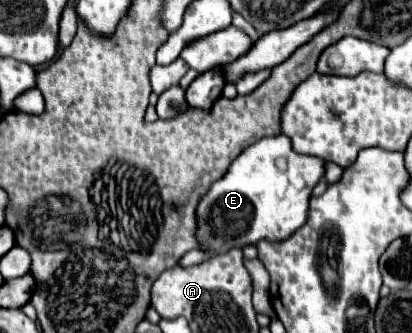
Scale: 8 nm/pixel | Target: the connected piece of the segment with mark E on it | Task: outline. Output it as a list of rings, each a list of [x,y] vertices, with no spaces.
[[[287,135],[263,137],[249,145],[229,167],[223,179],[213,183],[197,207],[197,237],[203,249],[225,253],[261,239],[283,241],[305,225],[313,187],[325,175],[325,159],[293,151]]]

